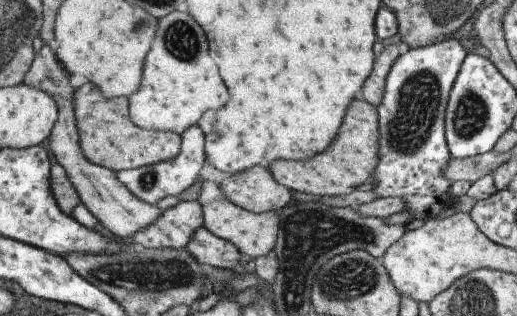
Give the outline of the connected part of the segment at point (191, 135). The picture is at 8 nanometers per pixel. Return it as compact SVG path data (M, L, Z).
M188 126L179 134L179 137L181 140L179 151L174 158L135 169L116 171L117 181L136 198L152 205L160 198L176 195L188 188L194 181L200 180L198 172L205 160L205 150L202 150L202 132L198 126Z

